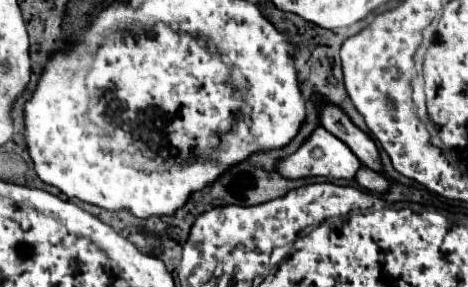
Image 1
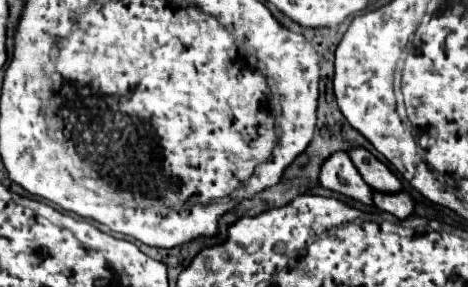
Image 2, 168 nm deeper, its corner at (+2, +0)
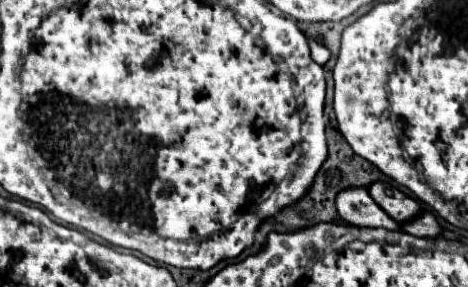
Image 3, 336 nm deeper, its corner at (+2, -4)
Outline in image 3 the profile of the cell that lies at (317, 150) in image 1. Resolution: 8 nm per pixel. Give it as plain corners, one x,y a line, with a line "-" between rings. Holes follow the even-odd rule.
349,186
341,190
335,198
337,212
343,220
355,224
355,226
369,226
369,228
387,228
387,230
399,230
399,224
381,210
373,198
369,196
367,188
361,186

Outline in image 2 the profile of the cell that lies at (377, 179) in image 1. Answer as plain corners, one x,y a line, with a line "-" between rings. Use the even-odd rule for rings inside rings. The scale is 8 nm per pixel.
373,192
373,200
375,200
375,206
379,210
389,212
399,220
405,220
405,218
415,214
415,202
407,192
397,192
397,194

